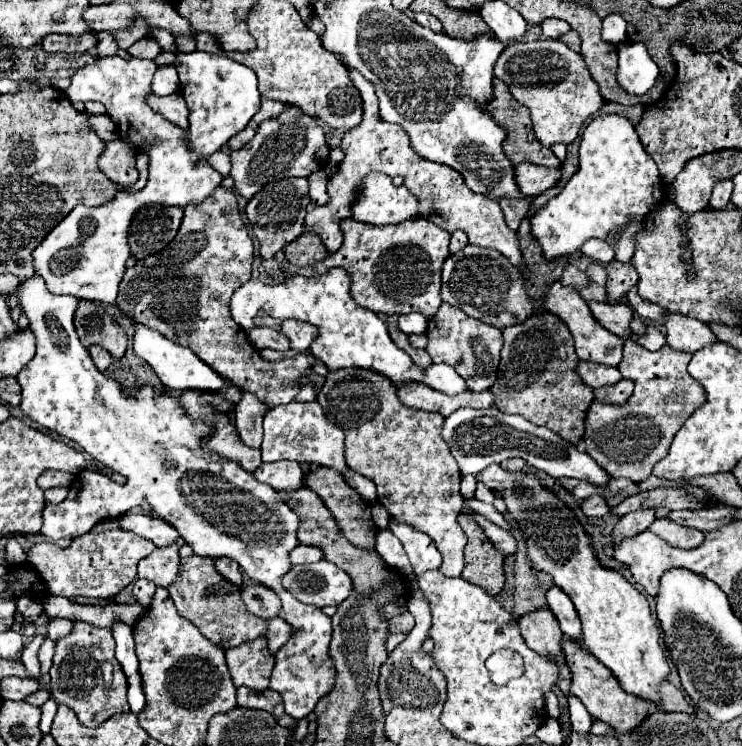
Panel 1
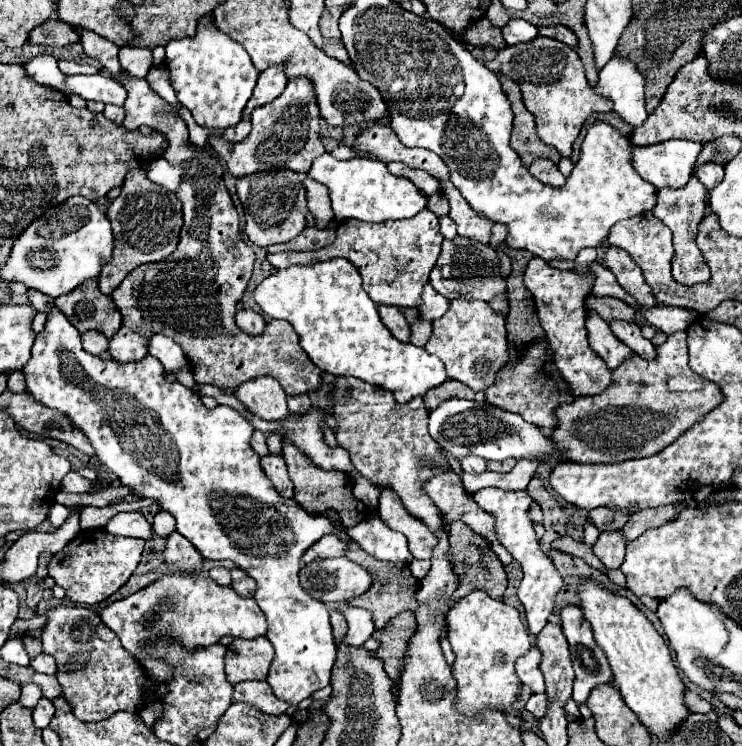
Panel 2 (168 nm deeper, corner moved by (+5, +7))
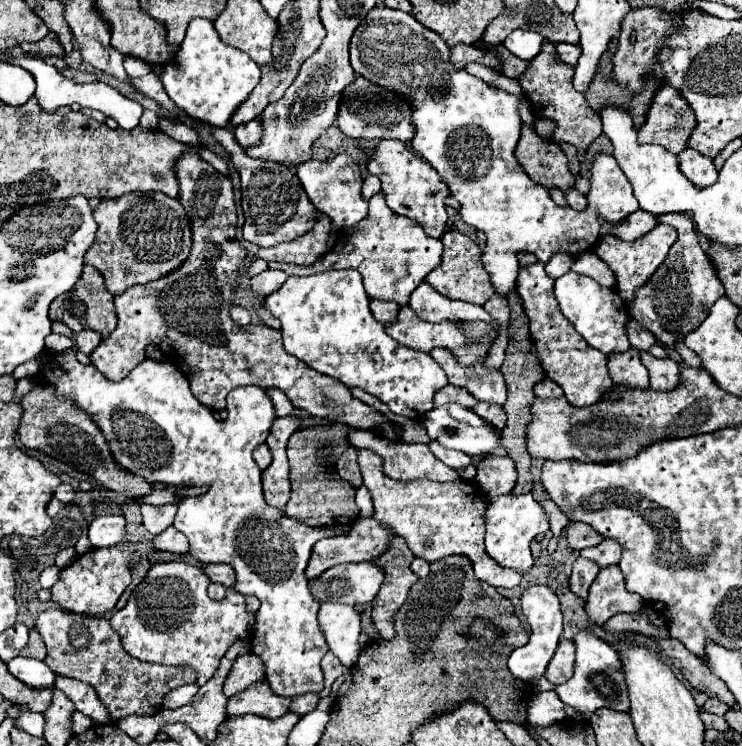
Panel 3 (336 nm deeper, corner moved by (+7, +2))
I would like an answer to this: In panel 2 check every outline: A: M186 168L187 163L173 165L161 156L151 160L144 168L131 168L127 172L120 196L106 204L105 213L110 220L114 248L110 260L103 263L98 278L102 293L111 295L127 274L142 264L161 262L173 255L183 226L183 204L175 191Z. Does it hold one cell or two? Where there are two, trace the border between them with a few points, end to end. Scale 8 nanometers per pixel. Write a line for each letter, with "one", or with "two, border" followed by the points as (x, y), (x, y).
A: two, border (144, 168), (145, 173), (153, 181), (174, 192)

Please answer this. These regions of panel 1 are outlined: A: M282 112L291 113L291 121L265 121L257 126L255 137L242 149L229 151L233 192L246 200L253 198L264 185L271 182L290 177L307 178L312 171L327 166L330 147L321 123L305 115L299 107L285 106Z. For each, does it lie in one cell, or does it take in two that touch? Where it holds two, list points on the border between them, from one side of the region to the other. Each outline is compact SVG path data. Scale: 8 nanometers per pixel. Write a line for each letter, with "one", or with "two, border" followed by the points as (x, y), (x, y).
A: one

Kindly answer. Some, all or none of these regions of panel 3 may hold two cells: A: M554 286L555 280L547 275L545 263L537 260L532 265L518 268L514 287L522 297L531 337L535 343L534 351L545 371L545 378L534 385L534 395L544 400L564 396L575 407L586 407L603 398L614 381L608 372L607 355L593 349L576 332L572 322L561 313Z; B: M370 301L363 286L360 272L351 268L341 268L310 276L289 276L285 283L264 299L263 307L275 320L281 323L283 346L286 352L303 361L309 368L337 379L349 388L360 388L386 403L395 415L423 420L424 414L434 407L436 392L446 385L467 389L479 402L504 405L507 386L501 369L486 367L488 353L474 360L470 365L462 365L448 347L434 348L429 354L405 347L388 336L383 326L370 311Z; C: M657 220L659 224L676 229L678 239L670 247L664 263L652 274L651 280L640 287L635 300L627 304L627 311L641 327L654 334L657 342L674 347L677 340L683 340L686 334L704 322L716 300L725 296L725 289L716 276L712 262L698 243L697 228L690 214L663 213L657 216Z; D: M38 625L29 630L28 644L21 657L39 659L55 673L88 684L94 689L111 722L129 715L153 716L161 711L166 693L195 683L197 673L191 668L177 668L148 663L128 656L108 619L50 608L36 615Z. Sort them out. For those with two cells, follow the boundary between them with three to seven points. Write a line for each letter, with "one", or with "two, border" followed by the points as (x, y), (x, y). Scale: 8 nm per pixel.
A: two, border (545, 376), (551, 378), (558, 385), (563, 395)
B: two, border (428, 354), (441, 367), (449, 383)
C: one
D: two, border (36, 628), (46, 649), (43, 659)

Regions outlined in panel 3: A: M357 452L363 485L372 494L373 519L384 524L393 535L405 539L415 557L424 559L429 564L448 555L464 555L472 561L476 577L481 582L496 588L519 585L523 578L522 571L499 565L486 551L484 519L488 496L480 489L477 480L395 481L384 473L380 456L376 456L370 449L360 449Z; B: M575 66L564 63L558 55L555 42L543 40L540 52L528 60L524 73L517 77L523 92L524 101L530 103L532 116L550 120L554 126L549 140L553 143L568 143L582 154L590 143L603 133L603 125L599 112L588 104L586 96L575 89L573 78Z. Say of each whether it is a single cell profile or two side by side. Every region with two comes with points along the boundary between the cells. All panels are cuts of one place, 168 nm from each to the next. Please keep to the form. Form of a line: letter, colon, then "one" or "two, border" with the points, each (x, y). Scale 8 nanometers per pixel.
A: one
B: one

